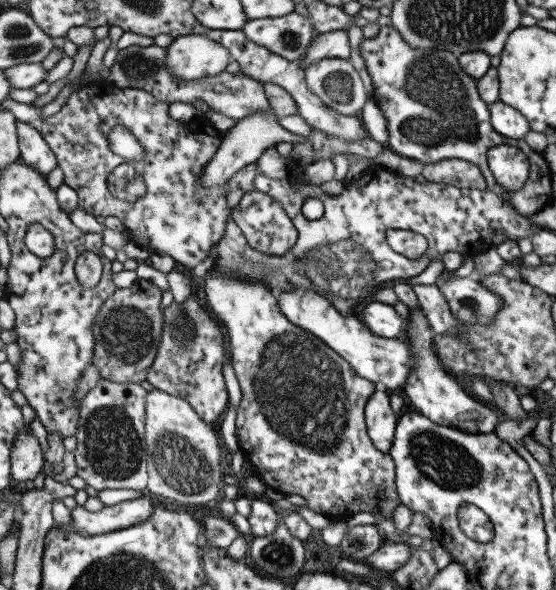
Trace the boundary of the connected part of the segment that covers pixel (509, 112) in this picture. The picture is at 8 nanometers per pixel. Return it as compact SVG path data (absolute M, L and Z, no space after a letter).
M498 99L489 104L491 125L494 130L510 140L520 140L531 130L527 118L513 106Z

